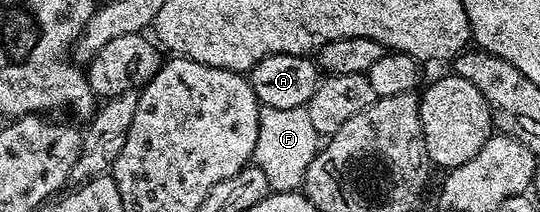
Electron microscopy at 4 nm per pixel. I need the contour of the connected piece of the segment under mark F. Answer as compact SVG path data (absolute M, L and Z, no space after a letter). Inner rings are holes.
M263 107L259 112L259 132L253 156L254 166L265 173L268 188L275 193L291 193L302 188L309 165L321 150L321 137L313 129L306 109L273 109Z

